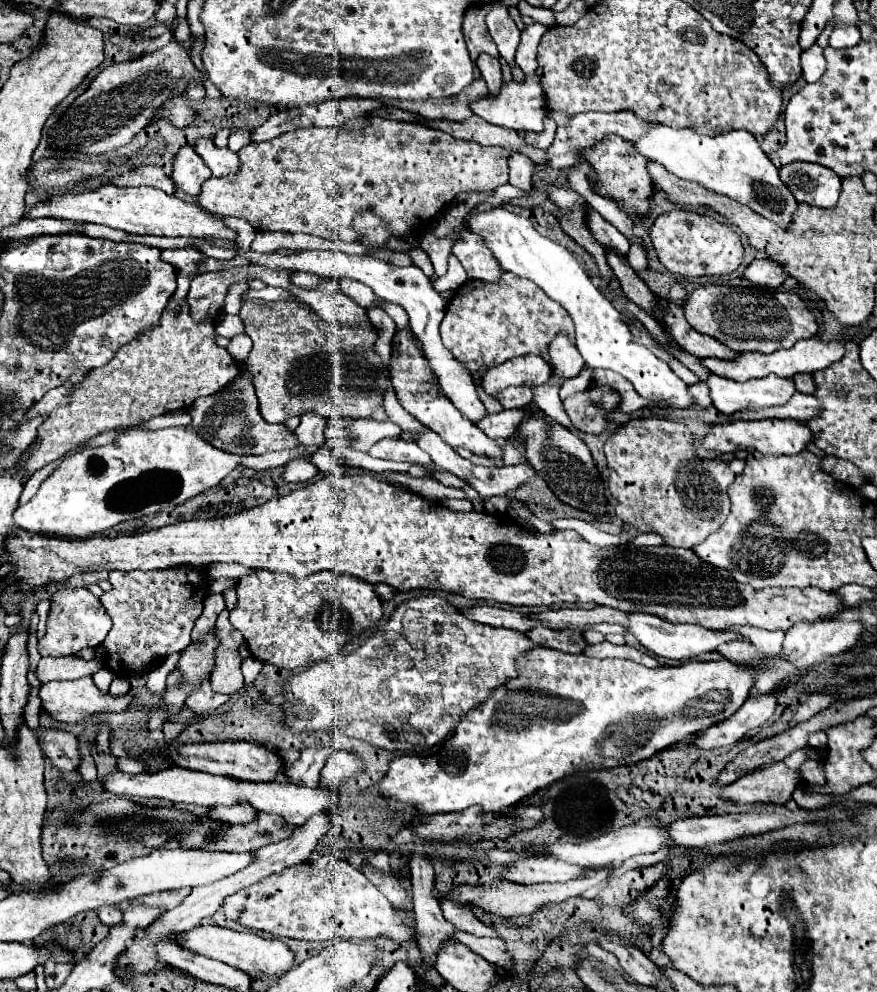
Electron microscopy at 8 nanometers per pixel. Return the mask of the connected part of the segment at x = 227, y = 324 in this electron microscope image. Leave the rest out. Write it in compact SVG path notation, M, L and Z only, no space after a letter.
M223 314L223 316L221 316L221 320L217 322L215 330L219 336L233 338L233 336L237 336L237 334L243 334L243 332L245 332L245 324L243 324L243 320L241 320L241 316L239 316L239 314L235 314L235 316Z

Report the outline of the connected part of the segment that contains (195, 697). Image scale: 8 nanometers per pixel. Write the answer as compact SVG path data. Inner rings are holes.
M203 678L201 684L197 688L191 690L191 694L187 696L185 704L191 712L195 712L197 716L205 714L205 712L211 712L215 708L219 708L221 704L225 704L229 700L229 696L223 696L223 694L215 694L211 690L211 678Z

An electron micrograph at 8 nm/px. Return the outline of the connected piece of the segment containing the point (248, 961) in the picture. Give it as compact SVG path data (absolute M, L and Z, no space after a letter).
M199 924L199 926L193 926L189 932L177 932L175 940L195 954L203 954L207 958L221 960L229 966L249 972L251 976L257 972L285 974L293 966L293 960L295 960L295 954L281 940L275 940L275 938L265 940L253 932L235 932L231 928L221 928L221 926L213 926L213 924Z

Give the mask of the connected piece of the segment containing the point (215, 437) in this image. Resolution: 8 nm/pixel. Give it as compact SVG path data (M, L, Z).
M241 370L237 380L233 380L229 388L223 388L221 392L215 392L213 396L197 398L191 407L190 414L191 425L193 428L197 426L197 434L201 438L233 454L265 454L269 450L283 450L283 448L299 446L297 434L285 428L285 424L267 424L261 418L253 380L249 380L247 370Z

